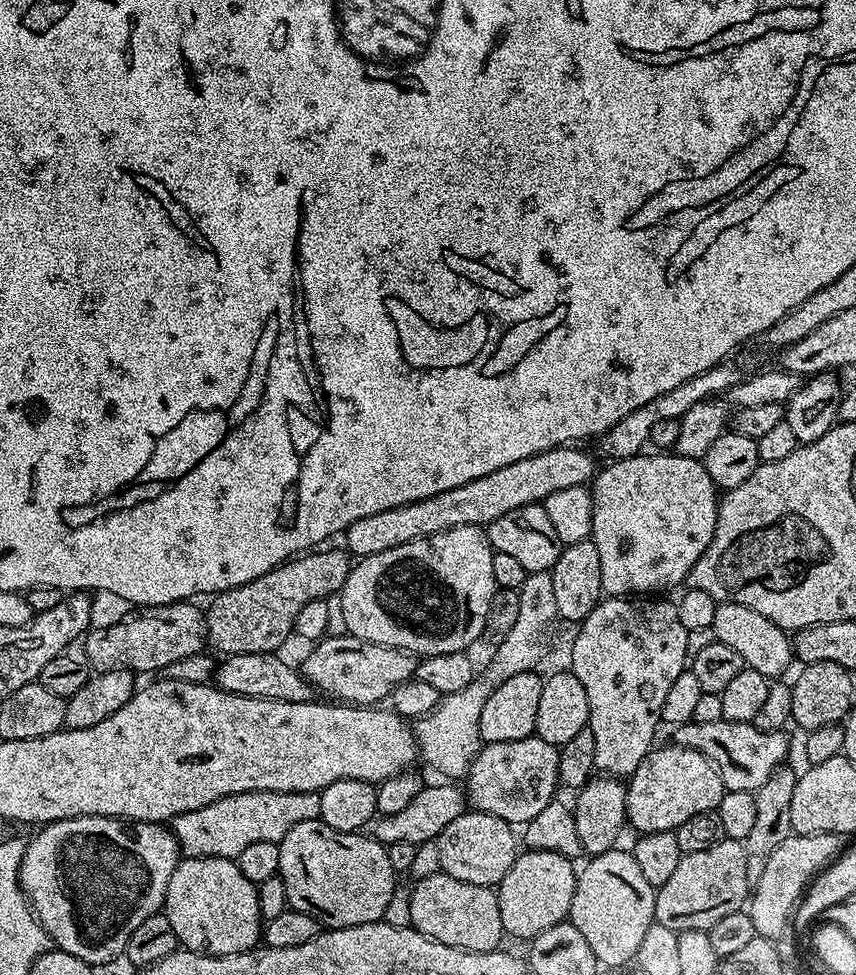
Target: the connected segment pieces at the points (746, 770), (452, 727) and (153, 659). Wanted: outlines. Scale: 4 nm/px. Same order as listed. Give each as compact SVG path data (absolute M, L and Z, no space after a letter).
M722 719L718 722L682 724L675 732L675 743L681 748L699 750L718 770L725 789L729 792L742 790L755 794L762 782L766 782L766 778L770 778L770 774L787 761L784 760L788 756L788 740L784 737L785 733L763 732L756 728L755 723Z
M529 572L526 582L522 582L522 586L518 589L518 619L514 622L514 630L510 630L510 634L497 643L500 645L497 646L496 653L492 656L492 661L485 668L482 668L476 679L470 682L470 686L466 686L457 692L441 695L440 705L430 714L421 716L419 720L415 721L414 735L419 755L434 771L441 772L444 775L441 777L447 778L452 782L459 781L459 776L460 779L467 777L470 766L482 747L478 722L482 722L482 706L486 706L486 698L490 698L492 691L506 678L510 678L514 674L531 672L541 667L539 664L540 659L544 656L544 639L547 638L548 631L552 628L552 623L557 623L557 610L558 605L554 602L552 573Z
M180 601L162 607L141 611L122 622L106 628L91 629L83 639L83 657L95 672L114 669L131 670L133 673L162 670L176 662L192 657L205 647L205 613L195 603Z

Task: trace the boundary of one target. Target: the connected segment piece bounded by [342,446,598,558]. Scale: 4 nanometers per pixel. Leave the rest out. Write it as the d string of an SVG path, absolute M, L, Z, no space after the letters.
M565 446L552 448L549 452L536 452L530 458L522 458L522 462L510 462L510 466L494 470L494 474L486 474L486 478L474 478L466 482L466 486L454 486L454 490L442 490L442 494L434 494L406 506L394 506L394 510L382 510L382 514L366 514L366 518L358 518L358 522L348 527L342 540L348 543L347 551L359 558L382 554L382 550L394 550L394 546L402 546L442 530L454 530L456 526L484 528L494 522L494 518L510 514L510 510L539 504L550 498L550 494L567 490L569 486L587 485L598 471L597 457L580 448L583 447Z

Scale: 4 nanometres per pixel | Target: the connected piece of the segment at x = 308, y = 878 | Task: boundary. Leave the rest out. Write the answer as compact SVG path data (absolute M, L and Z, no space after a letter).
M318 819L298 822L298 826L294 826L278 843L278 875L286 886L288 907L310 914L310 918L317 920L325 929L353 928L383 921L386 906L390 906L390 898L398 886L398 873L394 866L390 866L387 847L379 840L360 832L339 832Z

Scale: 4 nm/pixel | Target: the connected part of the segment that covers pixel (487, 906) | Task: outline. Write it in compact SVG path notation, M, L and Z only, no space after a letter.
M439 871L433 876L420 876L416 885L411 885L410 925L423 936L442 942L446 946L465 948L471 952L495 952L501 947L500 939L505 939L506 933L502 926L502 914L498 914L496 893L491 887L483 888L462 882L458 878L450 878Z

